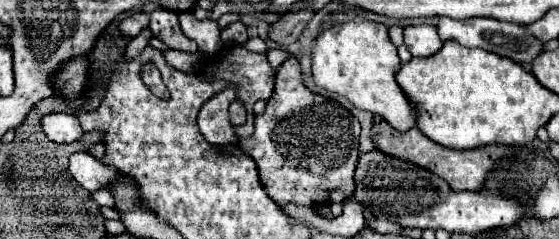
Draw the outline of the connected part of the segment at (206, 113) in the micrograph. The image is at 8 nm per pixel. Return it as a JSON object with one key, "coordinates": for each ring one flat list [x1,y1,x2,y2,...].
{"coordinates":[[231,85,229,89,221,91,217,97,211,97,211,101,207,101,199,111,197,117,199,131,205,137,205,141,209,141,211,145,237,143,237,135,227,117,227,107,233,101,233,93,235,87]]}

